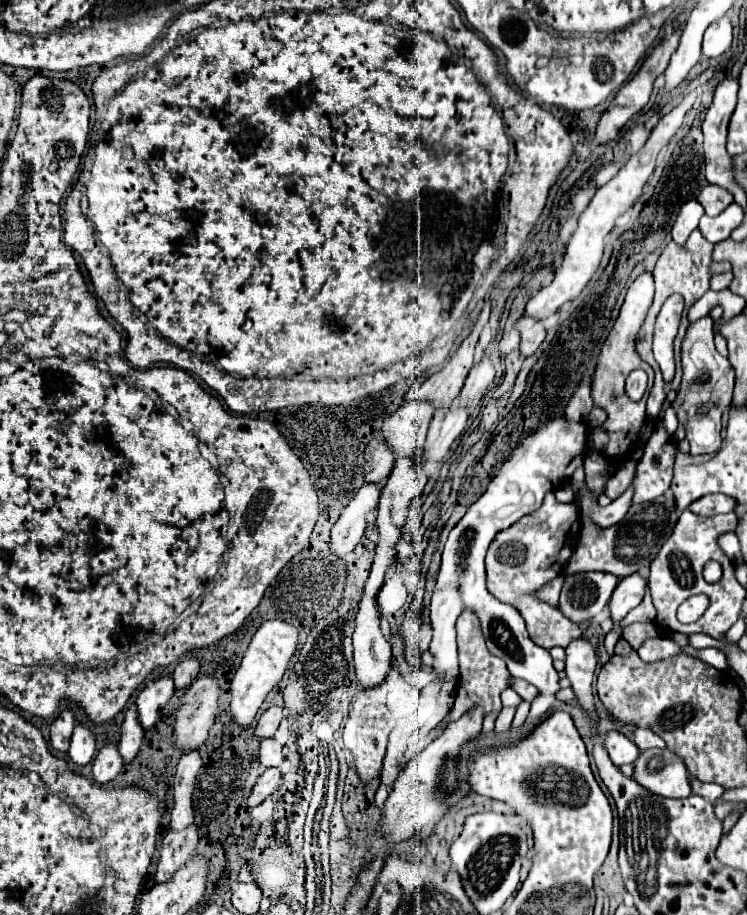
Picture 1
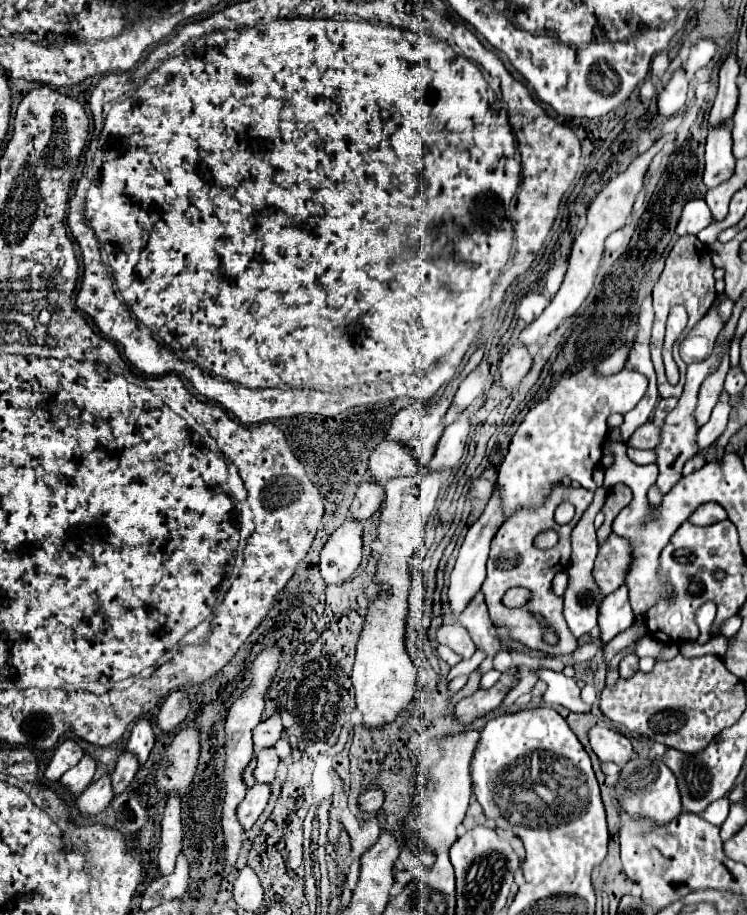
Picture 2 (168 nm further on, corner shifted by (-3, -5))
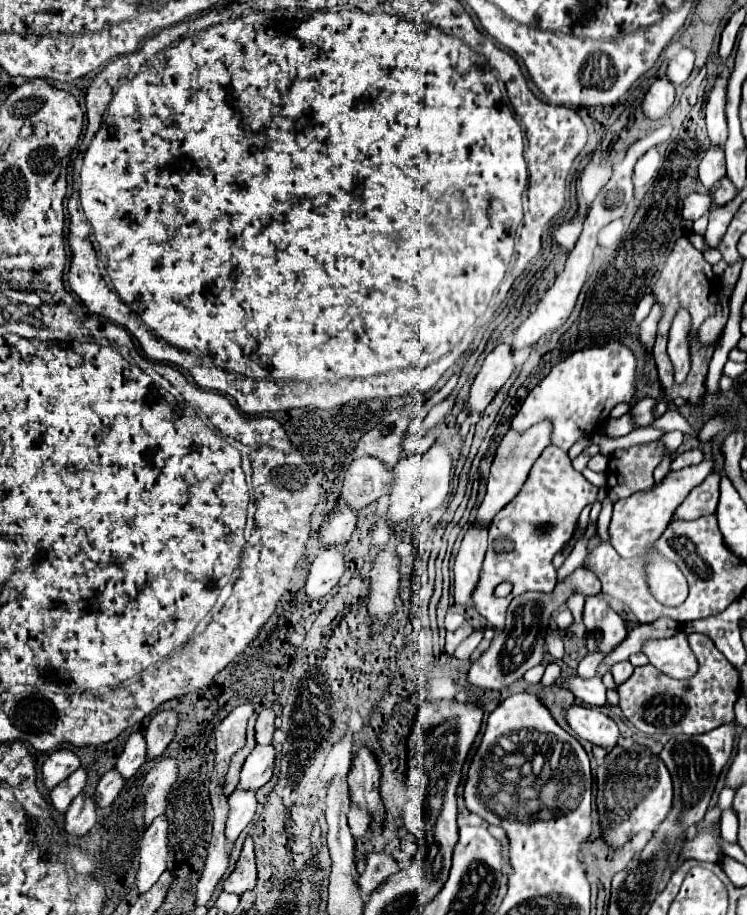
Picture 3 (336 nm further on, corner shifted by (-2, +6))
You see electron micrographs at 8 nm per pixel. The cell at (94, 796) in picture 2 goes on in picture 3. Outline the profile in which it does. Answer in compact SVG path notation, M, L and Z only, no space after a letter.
M80 793L66 811L66 831L76 837L88 833L96 823L96 809L98 805L94 797Z

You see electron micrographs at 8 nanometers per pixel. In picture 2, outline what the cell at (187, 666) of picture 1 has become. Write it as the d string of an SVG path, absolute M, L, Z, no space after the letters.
M171 692L167 700L161 704L159 714L155 716L155 724L163 734L171 734L177 730L185 720L189 712L189 698L185 692Z

